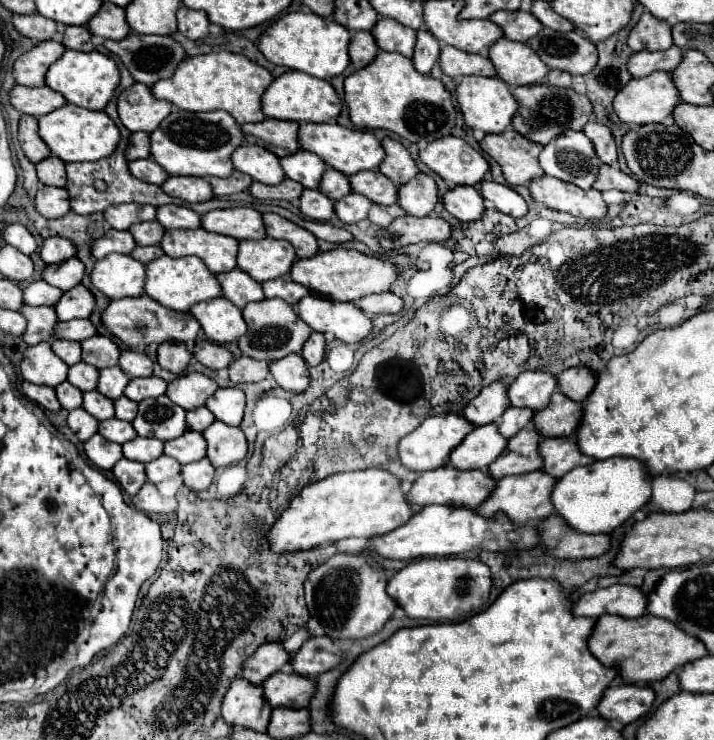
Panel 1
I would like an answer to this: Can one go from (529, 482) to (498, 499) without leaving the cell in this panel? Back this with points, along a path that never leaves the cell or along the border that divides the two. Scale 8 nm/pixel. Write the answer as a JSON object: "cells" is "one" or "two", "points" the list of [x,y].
{"cells":"one","points":[[519,495]]}

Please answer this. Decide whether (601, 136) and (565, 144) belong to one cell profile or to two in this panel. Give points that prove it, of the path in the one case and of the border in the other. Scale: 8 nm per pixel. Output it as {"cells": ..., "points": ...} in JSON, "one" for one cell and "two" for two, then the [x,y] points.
{"cells":"two","points":[[583,130],[583,132],[589,137],[589,140],[592,140],[593,148],[596,150],[597,156],[600,157],[600,159],[603,161],[603,164]]}

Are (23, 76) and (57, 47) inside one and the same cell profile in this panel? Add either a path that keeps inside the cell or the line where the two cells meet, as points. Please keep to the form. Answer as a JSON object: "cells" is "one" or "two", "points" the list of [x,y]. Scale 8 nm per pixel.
{"cells":"one","points":[[30,77],[36,67],[39,52]]}

